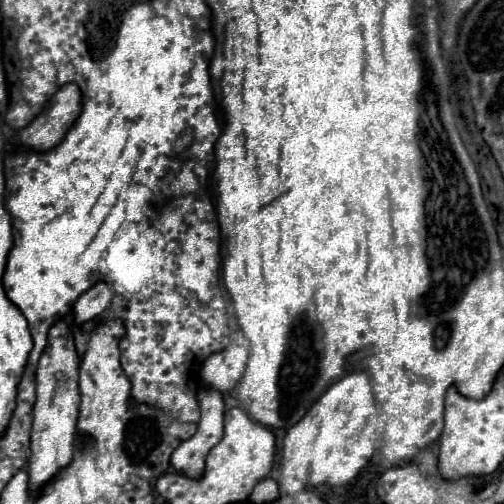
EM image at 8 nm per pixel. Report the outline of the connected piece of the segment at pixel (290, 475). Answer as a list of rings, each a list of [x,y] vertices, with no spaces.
[[[365,372],[347,374],[329,386],[329,390],[313,404],[307,416],[303,416],[303,420],[291,426],[285,434],[279,480],[281,492],[291,496],[307,486],[341,486],[353,482],[375,450],[373,444],[363,444],[357,436],[367,420],[375,414],[375,398],[371,392],[369,376]]]

